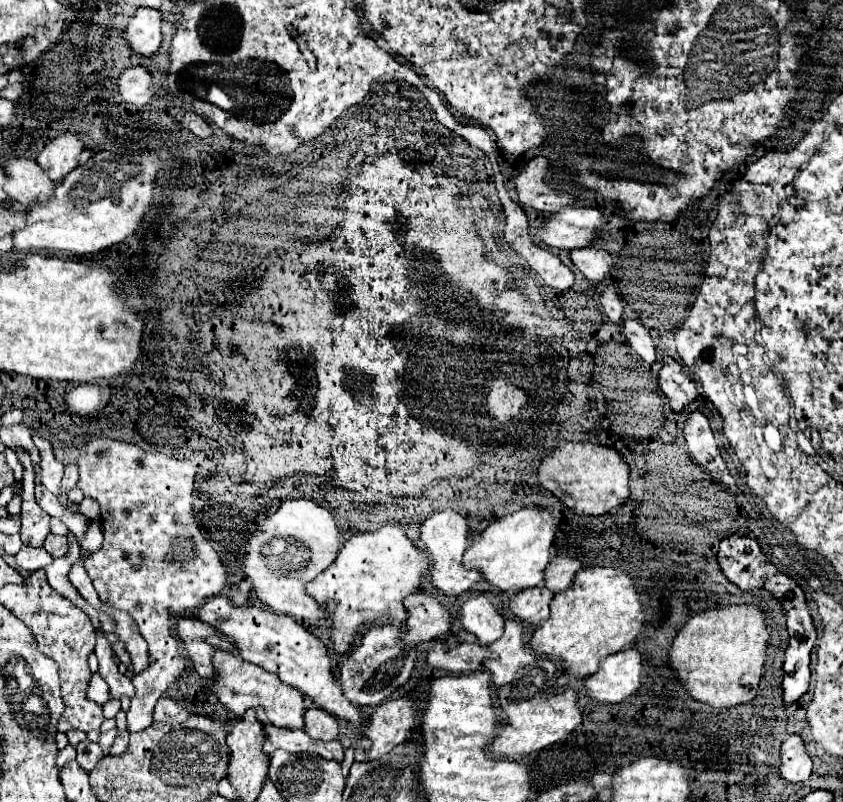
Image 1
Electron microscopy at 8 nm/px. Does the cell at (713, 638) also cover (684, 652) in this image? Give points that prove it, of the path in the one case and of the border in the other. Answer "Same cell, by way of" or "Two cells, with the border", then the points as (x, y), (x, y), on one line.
Same cell, by way of (698, 647)

